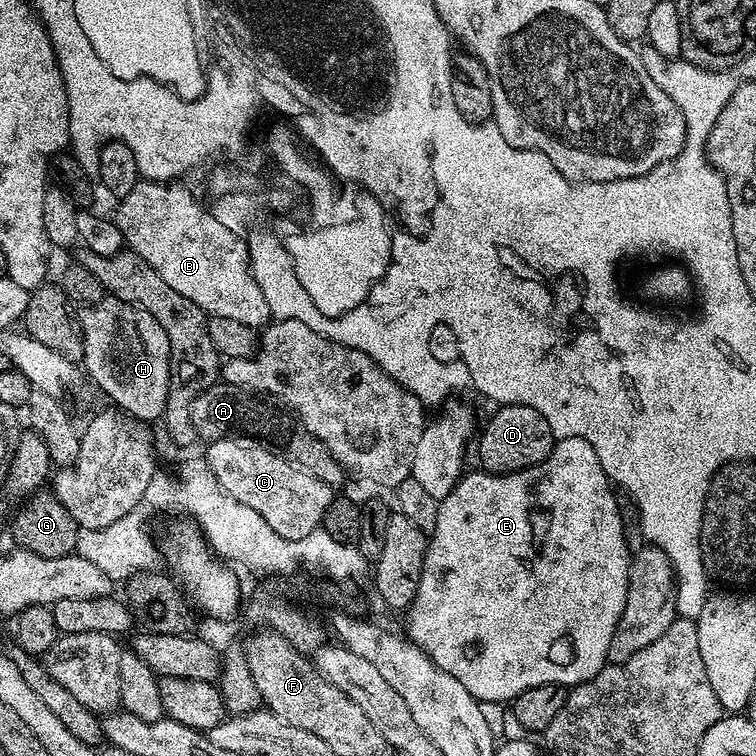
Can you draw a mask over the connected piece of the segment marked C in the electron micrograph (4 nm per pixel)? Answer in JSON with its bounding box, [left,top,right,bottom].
[207,436,334,538]

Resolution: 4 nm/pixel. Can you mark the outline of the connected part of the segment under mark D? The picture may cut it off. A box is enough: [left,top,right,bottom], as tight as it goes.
[479,404,558,476]

